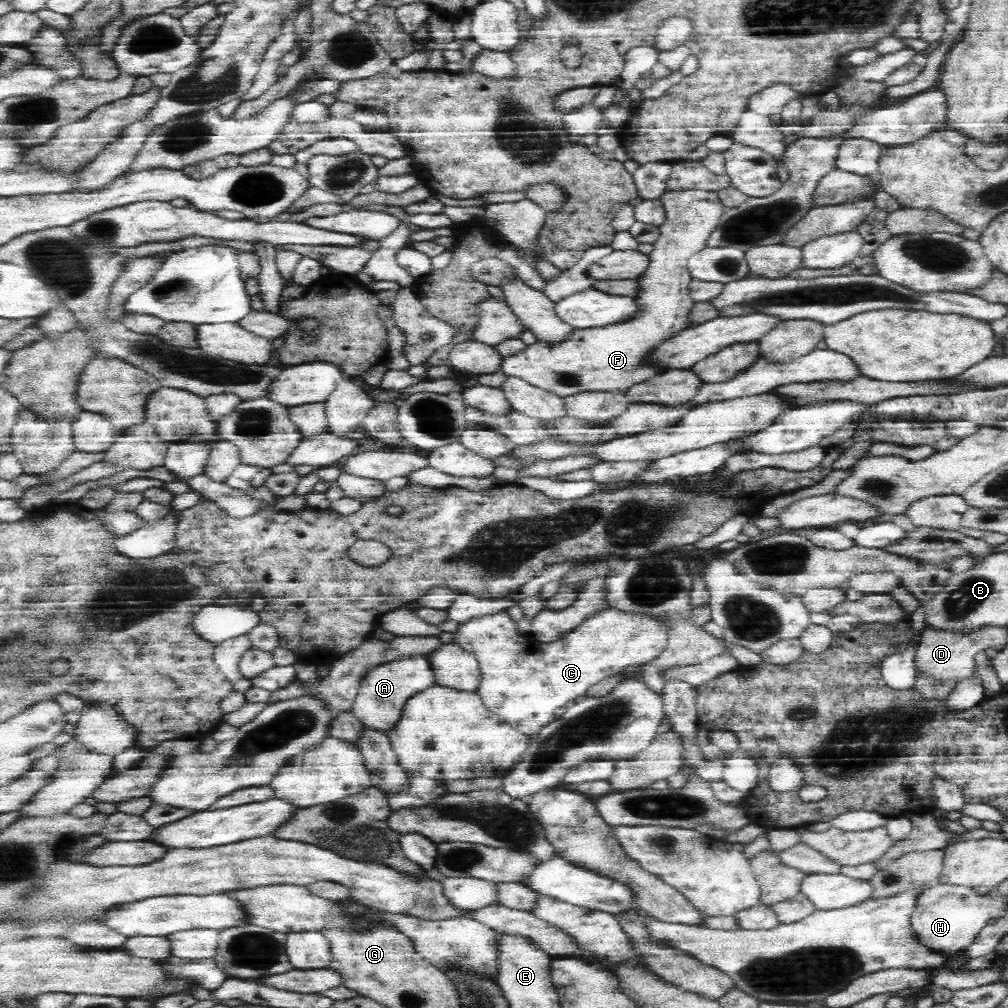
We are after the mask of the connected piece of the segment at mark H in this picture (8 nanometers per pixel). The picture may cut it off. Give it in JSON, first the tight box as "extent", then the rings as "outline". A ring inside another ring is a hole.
{"extent":[910,882,1004,969],"outline":[[[938,882],[917,894],[910,916],[910,927],[919,944],[942,957],[942,968],[966,969],[971,958],[964,954],[974,944],[982,928],[990,922],[990,918],[998,918],[1002,914],[1004,900],[988,899],[987,896],[977,894],[974,889]]]}

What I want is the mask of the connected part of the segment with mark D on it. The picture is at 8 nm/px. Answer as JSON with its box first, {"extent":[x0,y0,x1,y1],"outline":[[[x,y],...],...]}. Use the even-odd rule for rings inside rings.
{"extent":[915,624,1007,678],"outline":[[[982,624],[974,628],[954,628],[946,630],[945,628],[934,628],[926,625],[919,634],[921,641],[917,645],[915,652],[915,667],[917,672],[929,672],[931,676],[942,678],[961,678],[971,677],[976,670],[974,656],[977,652],[985,650],[988,646],[995,646],[1000,649],[1006,644],[1007,629],[997,624]]]}

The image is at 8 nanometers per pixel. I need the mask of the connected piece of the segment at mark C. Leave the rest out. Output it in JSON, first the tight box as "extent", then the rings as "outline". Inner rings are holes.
{"extent":[454,602,712,736],"outline":[[[690,602],[684,612],[674,616],[610,609],[556,642],[539,644],[540,648],[534,652],[529,649],[533,641],[519,633],[517,622],[507,613],[500,613],[460,624],[454,638],[479,660],[483,681],[477,693],[484,704],[524,735],[534,736],[541,727],[556,719],[558,708],[578,700],[593,684],[614,676],[626,664],[650,662],[661,655],[669,646],[671,632],[678,621],[703,628],[712,620],[709,602]]]}

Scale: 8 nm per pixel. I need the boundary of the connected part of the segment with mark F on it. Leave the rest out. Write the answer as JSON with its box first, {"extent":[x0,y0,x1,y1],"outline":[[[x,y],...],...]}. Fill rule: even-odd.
{"extent":[501,189,727,398],"outline":[[[688,189],[681,191],[672,191],[662,194],[659,199],[662,201],[662,206],[664,207],[665,212],[665,221],[659,226],[660,235],[656,242],[653,243],[653,251],[650,253],[650,268],[648,268],[648,272],[644,274],[640,278],[640,285],[642,285],[642,294],[639,294],[640,303],[642,305],[646,305],[646,311],[644,311],[639,317],[636,318],[634,322],[626,322],[626,324],[616,324],[616,326],[604,326],[604,328],[590,328],[590,330],[580,330],[577,329],[574,332],[574,336],[568,340],[568,342],[564,342],[564,344],[541,344],[540,341],[537,342],[536,345],[528,347],[526,352],[522,354],[517,354],[514,356],[509,356],[503,358],[503,363],[501,364],[501,369],[506,372],[510,377],[518,377],[530,384],[533,387],[538,387],[548,392],[552,392],[557,396],[562,398],[568,398],[568,396],[576,396],[580,394],[584,394],[584,392],[618,392],[623,396],[626,396],[628,392],[631,391],[632,387],[635,387],[637,384],[644,384],[650,382],[650,380],[671,371],[672,369],[682,369],[682,368],[671,368],[671,366],[667,366],[667,364],[661,364],[661,362],[657,362],[655,360],[655,352],[658,347],[661,347],[662,344],[668,344],[670,340],[674,340],[674,338],[678,338],[684,332],[688,332],[690,328],[694,328],[696,323],[692,323],[692,310],[694,310],[694,306],[696,306],[696,302],[690,297],[688,286],[690,282],[693,280],[692,274],[690,273],[690,269],[688,269],[688,262],[690,262],[691,257],[696,255],[697,252],[704,250],[708,246],[708,239],[712,232],[715,231],[715,228],[720,224],[720,219],[724,214],[724,211],[727,209],[727,206],[719,199],[719,194],[717,191],[712,191],[708,189]]]}

